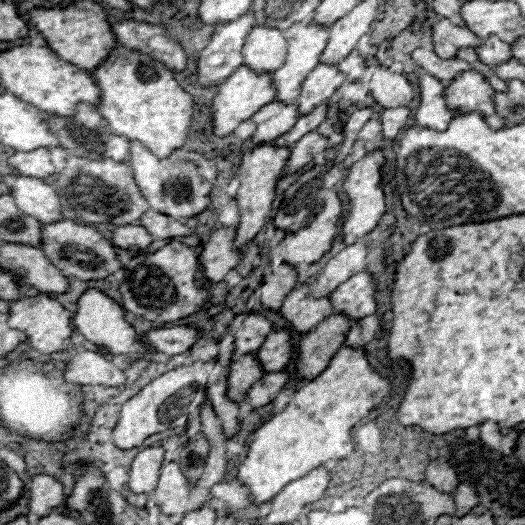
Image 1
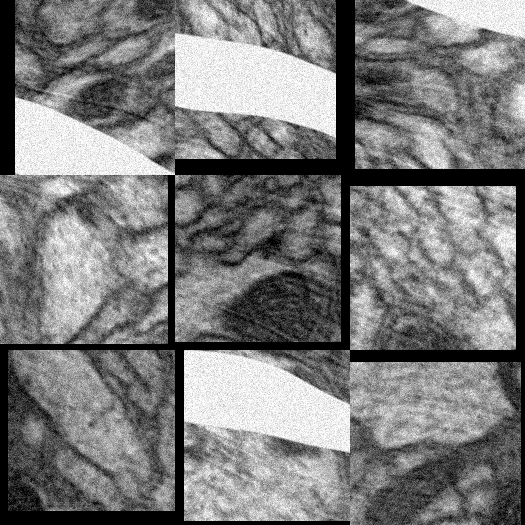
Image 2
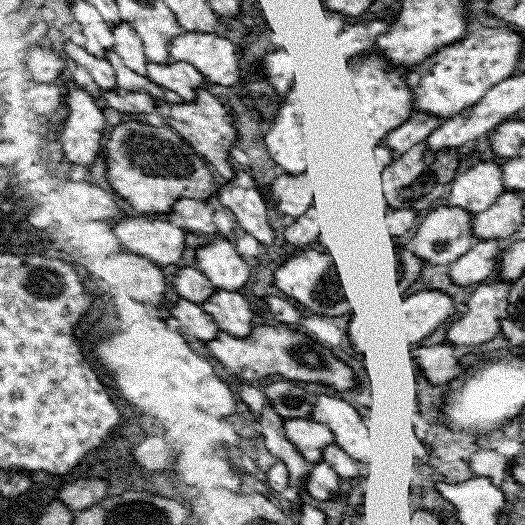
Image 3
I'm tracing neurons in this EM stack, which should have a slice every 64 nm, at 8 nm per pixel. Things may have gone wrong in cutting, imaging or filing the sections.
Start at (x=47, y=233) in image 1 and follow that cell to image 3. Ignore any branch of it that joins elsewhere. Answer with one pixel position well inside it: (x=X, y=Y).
(x=445, y=235)

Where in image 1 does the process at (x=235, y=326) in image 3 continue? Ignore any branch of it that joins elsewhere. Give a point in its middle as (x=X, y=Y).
(x=243, y=373)

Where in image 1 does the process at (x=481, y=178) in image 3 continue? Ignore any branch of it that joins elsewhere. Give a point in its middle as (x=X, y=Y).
(x=33, y=197)

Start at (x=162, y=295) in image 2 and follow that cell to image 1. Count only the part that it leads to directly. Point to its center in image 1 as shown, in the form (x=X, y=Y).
(x=18, y=125)

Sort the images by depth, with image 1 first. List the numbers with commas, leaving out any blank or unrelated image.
1, 2, 3

